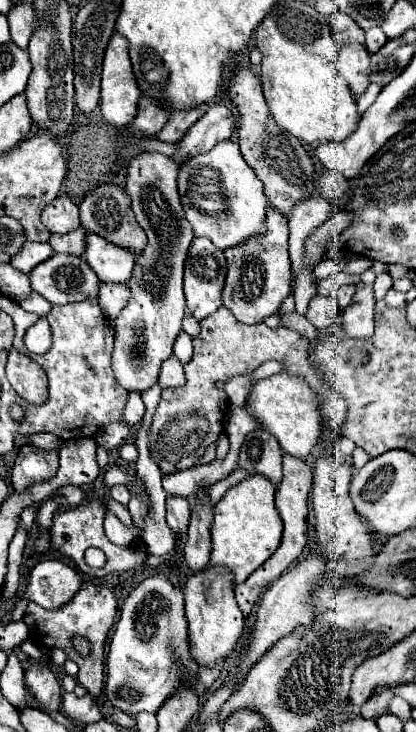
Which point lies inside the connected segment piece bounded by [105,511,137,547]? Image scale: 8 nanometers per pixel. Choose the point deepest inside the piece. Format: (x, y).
(119, 534)

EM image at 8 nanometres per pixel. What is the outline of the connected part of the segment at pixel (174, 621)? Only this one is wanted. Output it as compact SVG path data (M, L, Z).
M163 567L155 569L157 573L145 579L123 603L121 617L115 625L115 633L111 637L109 655L107 655L107 677L105 689L109 703L115 709L121 709L129 715L137 715L141 711L155 713L159 705L167 699L167 693L175 689L175 681L179 681L179 673L175 669L175 661L171 661L169 653L179 653L187 677L195 681L195 691L199 695L205 689L197 683L197 665L189 655L187 641L187 621L183 613L183 593L171 585Z

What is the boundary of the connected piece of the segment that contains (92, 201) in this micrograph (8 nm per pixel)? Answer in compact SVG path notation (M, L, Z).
M99 185L81 201L79 209L81 209L81 225L89 233L97 233L99 237L103 237L123 249L129 249L135 255L135 259L139 259L141 251L147 245L147 237L145 237L145 231L139 227L139 223L135 221L135 215L131 211L131 199L127 197L127 193L121 187Z

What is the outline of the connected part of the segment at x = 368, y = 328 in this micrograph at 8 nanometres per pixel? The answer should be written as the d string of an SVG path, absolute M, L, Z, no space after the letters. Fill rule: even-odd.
M369 285L355 291L351 303L343 311L343 329L349 337L367 339L373 333L373 289Z

